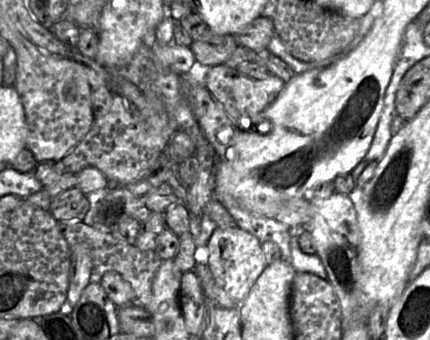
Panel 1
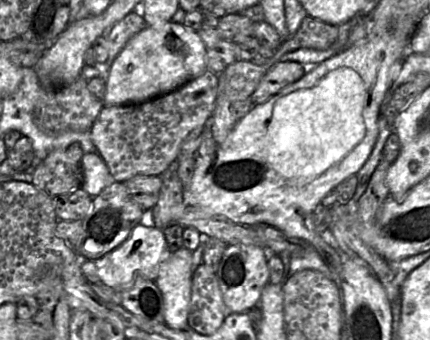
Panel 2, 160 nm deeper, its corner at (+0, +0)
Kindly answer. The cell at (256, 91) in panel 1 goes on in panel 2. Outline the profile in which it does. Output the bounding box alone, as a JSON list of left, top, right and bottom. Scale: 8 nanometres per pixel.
[250,62,305,105]

